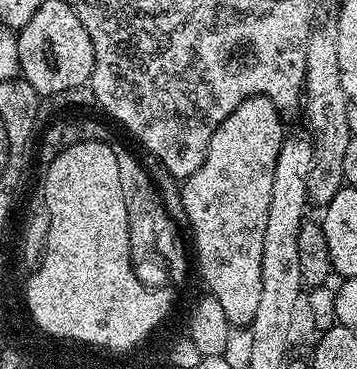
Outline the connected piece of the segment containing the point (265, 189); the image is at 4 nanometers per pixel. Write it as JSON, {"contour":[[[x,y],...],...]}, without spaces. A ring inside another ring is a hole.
{"contour":[[[250,98],[239,105],[213,132],[209,148],[201,168],[193,172],[181,186],[186,225],[191,225],[195,237],[193,262],[199,265],[199,274],[208,286],[210,297],[225,308],[225,316],[232,327],[250,327],[257,316],[257,304],[261,301],[261,252],[265,248],[265,220],[269,217],[269,195],[273,192],[273,168],[277,168],[277,156],[285,137],[284,119],[267,98]]]}

